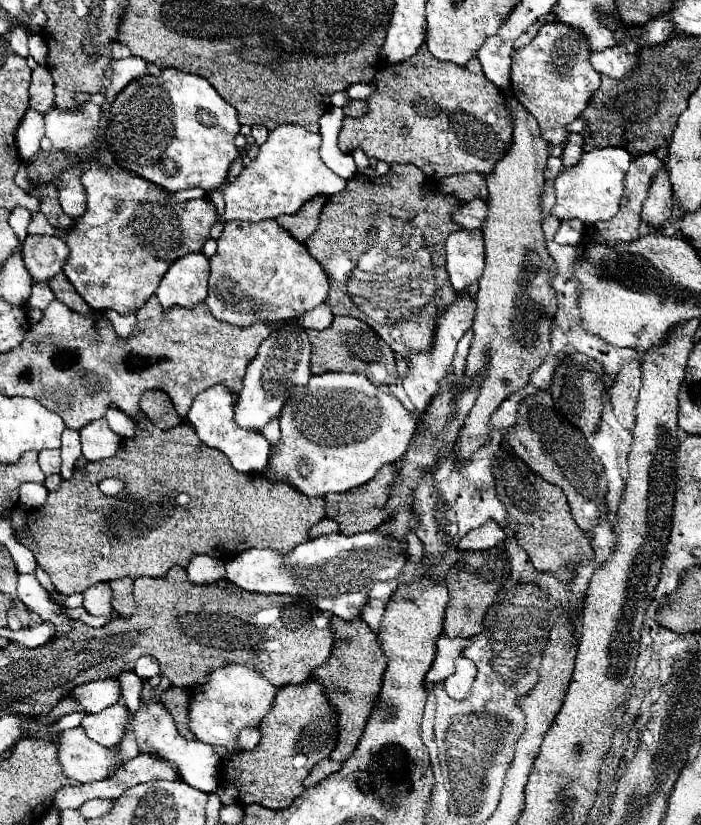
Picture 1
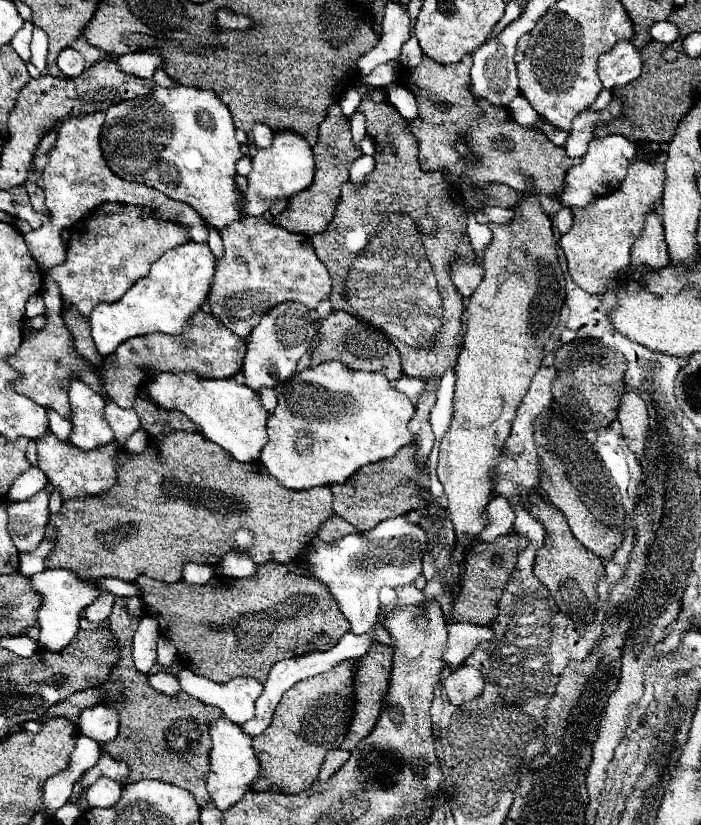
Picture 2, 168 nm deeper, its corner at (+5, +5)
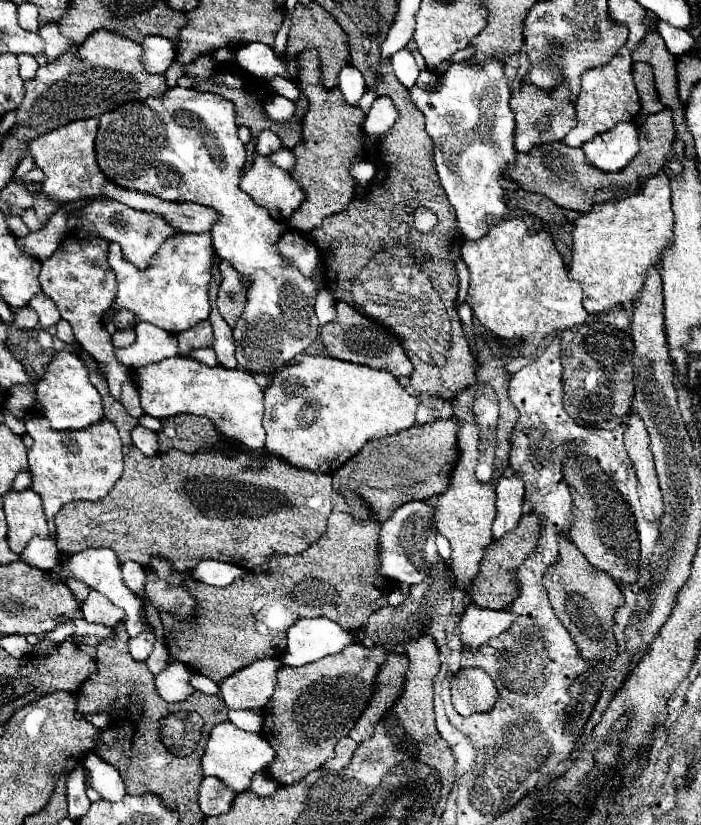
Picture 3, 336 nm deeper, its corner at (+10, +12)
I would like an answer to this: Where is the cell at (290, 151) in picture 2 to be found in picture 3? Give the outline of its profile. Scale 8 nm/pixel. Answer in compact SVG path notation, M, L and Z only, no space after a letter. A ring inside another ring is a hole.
M282 147L282 149L276 151L276 153L272 153L272 155L270 155L270 161L276 163L278 167L286 169L286 171L290 171L290 169L294 167L294 155L292 155L292 151L286 149L286 147Z

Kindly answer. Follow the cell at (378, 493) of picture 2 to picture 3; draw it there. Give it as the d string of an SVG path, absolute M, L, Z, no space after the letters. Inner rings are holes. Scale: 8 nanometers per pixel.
M438 419L426 425L414 423L406 433L394 433L394 437L382 437L382 441L370 441L358 457L350 457L338 473L334 473L334 489L344 491L350 489L358 497L362 497L376 521L386 521L394 509L414 499L430 499L432 495L440 495L450 485L452 469L458 461L458 421Z

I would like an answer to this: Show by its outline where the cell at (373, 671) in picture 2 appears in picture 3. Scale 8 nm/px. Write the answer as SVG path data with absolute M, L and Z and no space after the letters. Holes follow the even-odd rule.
M388 653L388 655L390 657L386 657L386 663L380 667L378 689L376 689L368 709L362 713L362 717L358 719L354 729L350 729L350 733L348 733L356 743L362 743L362 741L372 737L374 725L382 719L382 715L402 695L404 677L406 677L406 671L410 667L410 661L406 655L396 655L396 653Z

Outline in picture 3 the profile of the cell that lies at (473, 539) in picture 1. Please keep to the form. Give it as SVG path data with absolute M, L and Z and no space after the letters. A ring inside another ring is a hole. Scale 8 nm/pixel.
M502 475L496 483L496 507L498 517L494 519L494 537L500 539L510 529L518 525L518 519L522 515L522 503L524 503L524 481L518 475Z

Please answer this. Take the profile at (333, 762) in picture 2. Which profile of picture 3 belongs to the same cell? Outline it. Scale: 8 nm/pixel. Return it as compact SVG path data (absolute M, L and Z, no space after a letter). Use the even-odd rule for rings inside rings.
M344 737L344 739L338 741L338 745L336 745L336 755L334 755L330 761L326 761L324 767L328 767L328 769L344 769L344 767L350 763L356 747L358 747L356 741L352 741L350 737Z

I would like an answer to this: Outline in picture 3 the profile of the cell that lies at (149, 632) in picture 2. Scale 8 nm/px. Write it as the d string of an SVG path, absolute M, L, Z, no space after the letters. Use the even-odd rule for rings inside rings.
M144 631L144 633L130 639L130 655L136 661L146 661L148 655L152 653L152 647L154 647L154 633L152 631Z

